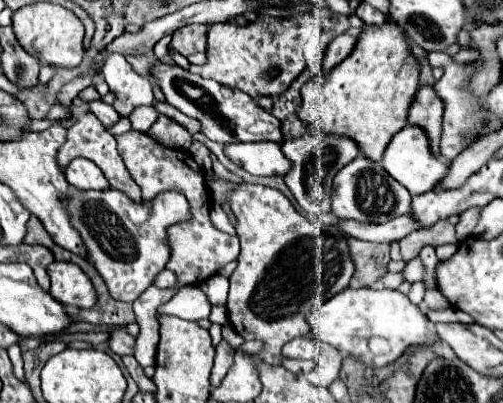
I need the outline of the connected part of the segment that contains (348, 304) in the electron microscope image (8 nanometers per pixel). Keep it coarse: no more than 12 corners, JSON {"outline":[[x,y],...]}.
{"outline":[[347,288],[307,320],[369,366],[431,344],[433,322],[397,290]]}

